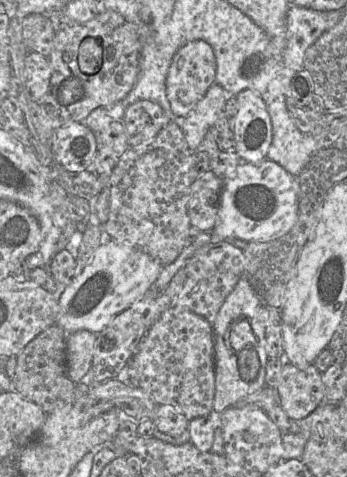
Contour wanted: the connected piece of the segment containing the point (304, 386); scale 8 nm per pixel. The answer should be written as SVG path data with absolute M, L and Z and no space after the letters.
M284 364L276 390L279 405L293 420L304 419L325 402L322 373L313 364L306 369Z

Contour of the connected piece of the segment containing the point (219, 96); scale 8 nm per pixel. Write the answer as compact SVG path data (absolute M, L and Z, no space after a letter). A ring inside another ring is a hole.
M218 83L212 85L195 108L182 120L180 126L191 151L197 151L207 130L225 110L227 92Z

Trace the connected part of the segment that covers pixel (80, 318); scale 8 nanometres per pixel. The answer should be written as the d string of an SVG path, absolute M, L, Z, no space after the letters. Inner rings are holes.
M114 239L106 244L101 244L91 262L58 294L59 312L56 324L62 327L66 333L79 330L100 333L117 314L126 310L155 286L162 267L163 265L149 254L129 244Z

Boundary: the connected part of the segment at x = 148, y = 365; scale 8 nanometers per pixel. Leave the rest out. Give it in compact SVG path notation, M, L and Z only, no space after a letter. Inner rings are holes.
M168 308L149 329L116 379L140 387L159 405L173 406L189 421L211 415L215 396L213 325L187 309Z

